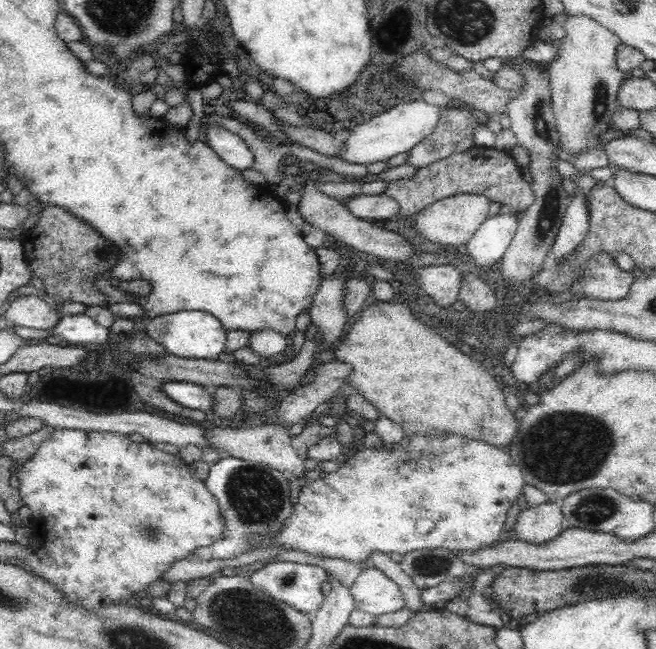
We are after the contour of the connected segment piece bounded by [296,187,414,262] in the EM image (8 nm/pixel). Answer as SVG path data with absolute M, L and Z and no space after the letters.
M316 187L314 190L306 188L306 192L301 191L300 202L296 204L296 207L298 207L300 215L302 215L308 223L314 225L317 229L322 230L324 234L330 234L330 236L333 236L362 252L373 254L378 258L400 262L406 262L406 260L410 262L410 258L413 256L414 249L412 248L412 245L406 238L402 237L402 235L399 235L394 231L377 227L371 221L365 221L354 217L353 214L349 212L347 205L342 205L340 201L333 199L324 193L320 194L320 192L316 190Z

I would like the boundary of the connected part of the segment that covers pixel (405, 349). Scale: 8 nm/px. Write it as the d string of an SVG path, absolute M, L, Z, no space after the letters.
M399 299L370 304L339 346L335 346L333 353L336 361L352 365L345 382L375 406L382 416L397 422L404 436L416 432L429 433L429 436L453 433L500 448L510 444L517 435L519 421L508 409L492 371L478 357L470 357L454 347L454 339L450 339L448 334L445 338L445 334L436 333L432 327L416 319L406 301Z

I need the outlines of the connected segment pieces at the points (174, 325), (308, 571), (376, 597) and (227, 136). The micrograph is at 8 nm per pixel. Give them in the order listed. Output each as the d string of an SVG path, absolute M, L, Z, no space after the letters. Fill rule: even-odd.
M178 311L154 317L145 332L169 354L180 358L212 360L226 351L226 329L218 318L204 311Z
M278 561L267 563L267 565L253 571L249 575L249 579L254 588L265 592L267 596L276 598L291 608L312 616L322 606L324 595L320 588L324 582L327 582L327 571L317 565Z
M370 565L369 569L362 571L349 589L355 609L375 618L405 608L400 587L376 566Z
M208 126L204 130L207 144L227 164L236 170L251 168L253 154L242 138L219 126Z

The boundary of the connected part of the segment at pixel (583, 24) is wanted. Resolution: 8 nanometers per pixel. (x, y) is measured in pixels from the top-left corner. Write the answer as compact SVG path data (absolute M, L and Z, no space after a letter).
M582 15L568 16L564 29L566 36L558 44L558 55L545 67L549 76L556 131L560 135L559 148L565 157L571 159L592 148L602 147L601 137L613 128L613 114L619 106L618 89L628 76L618 69L616 63L616 47L620 44L620 39L604 26L598 25L594 18Z

